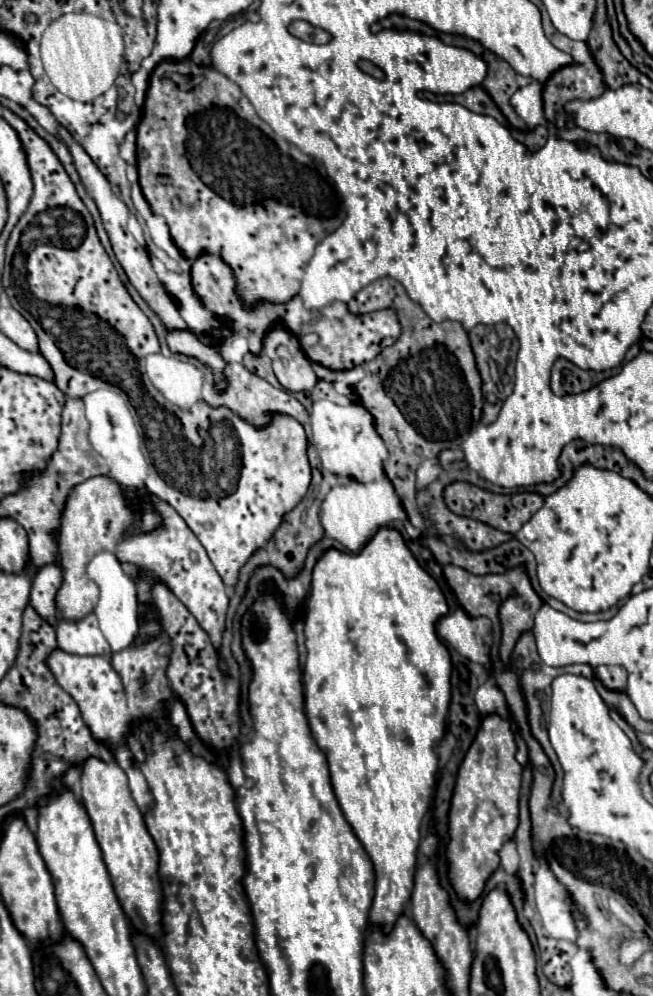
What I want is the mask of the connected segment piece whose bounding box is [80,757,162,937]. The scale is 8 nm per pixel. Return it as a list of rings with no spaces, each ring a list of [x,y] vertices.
[[[88,757],[80,765],[80,787],[82,801],[94,825],[96,839],[100,843],[104,863],[114,883],[114,891],[122,903],[130,925],[148,935],[158,935],[162,931],[162,891],[158,879],[158,853],[148,829],[144,827],[144,817],[132,799],[128,789],[126,773],[120,769],[118,761],[102,761],[98,757]]]

